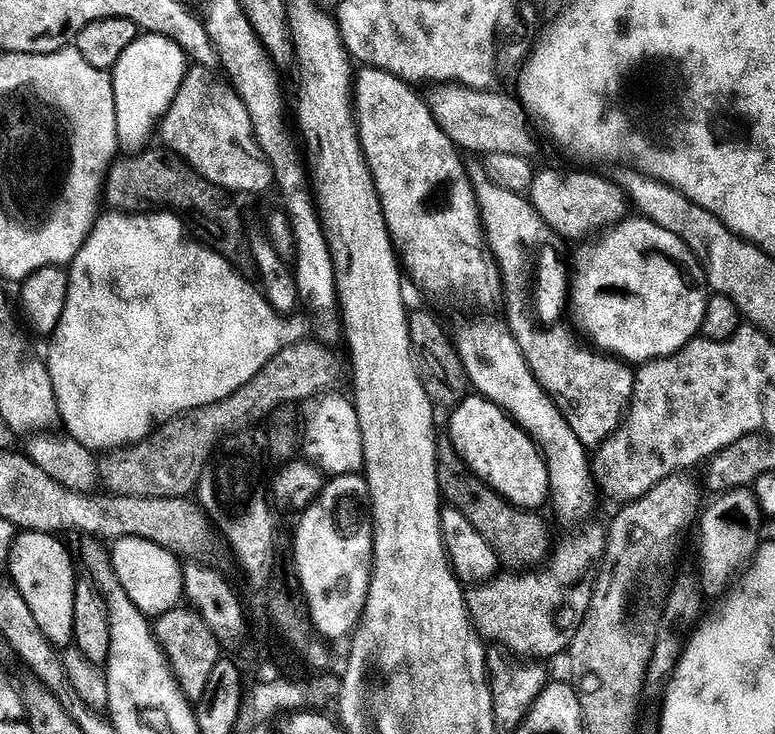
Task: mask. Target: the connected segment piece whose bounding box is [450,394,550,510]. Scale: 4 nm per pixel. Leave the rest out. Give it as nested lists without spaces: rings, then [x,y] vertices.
[[[479,394],[471,395],[465,395],[450,412],[456,440],[464,449],[464,456],[468,456],[464,464],[475,464],[479,472],[491,477],[491,485],[501,486],[503,499],[517,509],[540,510],[536,508],[543,506],[550,493],[548,464],[536,441],[494,402]]]

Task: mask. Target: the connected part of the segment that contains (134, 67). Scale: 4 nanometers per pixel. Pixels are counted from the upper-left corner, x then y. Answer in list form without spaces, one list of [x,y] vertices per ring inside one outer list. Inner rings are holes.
[[[140,34],[133,39],[110,72],[117,98],[117,134],[121,145],[133,144],[136,150],[145,147],[144,139],[153,134],[153,126],[174,102],[189,67],[184,49],[168,36]]]

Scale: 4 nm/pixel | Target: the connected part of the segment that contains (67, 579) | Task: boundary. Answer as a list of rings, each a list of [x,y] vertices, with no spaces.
[[[21,531],[13,542],[6,567],[11,583],[21,592],[30,611],[34,613],[41,632],[57,649],[73,643],[75,630],[76,568],[66,545],[51,532]]]

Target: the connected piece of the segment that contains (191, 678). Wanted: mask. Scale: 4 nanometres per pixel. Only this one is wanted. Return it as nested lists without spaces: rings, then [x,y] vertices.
[[[179,606],[155,617],[154,633],[159,648],[164,652],[168,665],[176,676],[182,694],[191,702],[199,702],[206,694],[206,686],[210,686],[210,674],[214,674],[214,670],[221,667],[222,643],[199,612],[183,610],[184,608]]]

